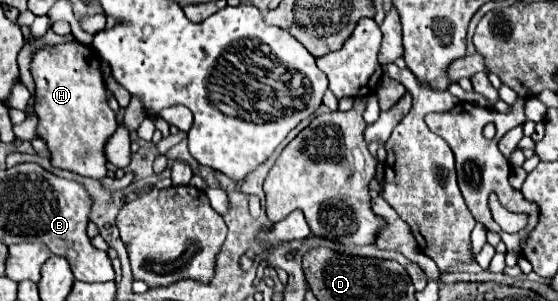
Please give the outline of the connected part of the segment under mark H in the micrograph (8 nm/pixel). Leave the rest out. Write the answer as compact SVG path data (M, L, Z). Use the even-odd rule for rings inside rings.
M65 42L59 46L43 48L35 54L31 62L31 76L35 80L35 114L39 118L37 136L45 140L47 150L51 152L51 164L61 170L75 172L79 176L103 180L107 176L107 158L105 158L105 140L117 130L117 120L109 106L109 92L101 76L101 58L95 58L91 46L79 42Z

